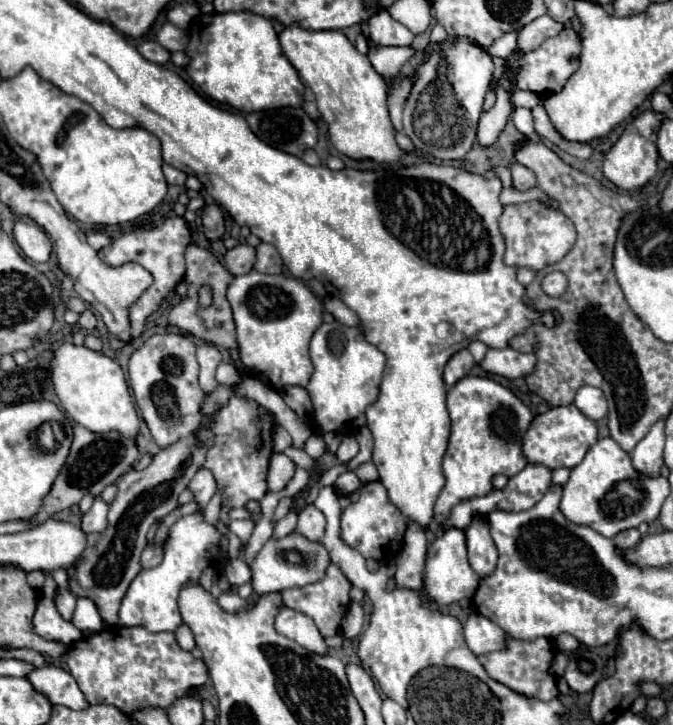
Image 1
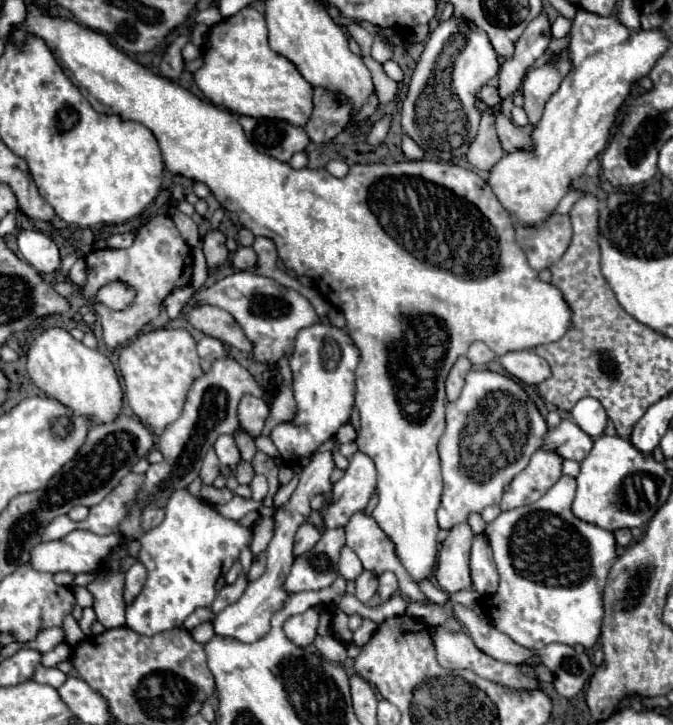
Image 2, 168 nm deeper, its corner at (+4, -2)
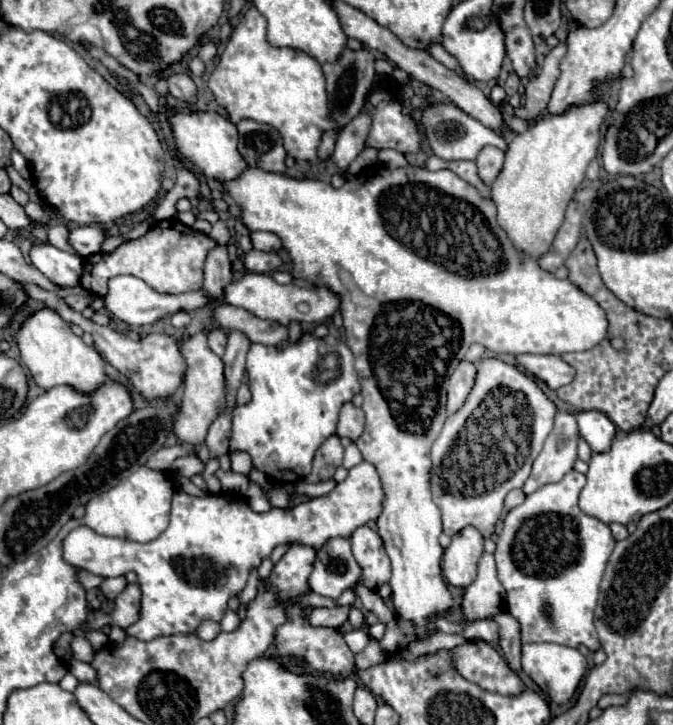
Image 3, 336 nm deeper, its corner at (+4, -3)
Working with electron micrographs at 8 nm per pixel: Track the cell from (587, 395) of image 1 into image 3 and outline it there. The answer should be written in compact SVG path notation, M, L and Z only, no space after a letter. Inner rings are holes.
M581 411L577 413L579 435L591 445L593 451L607 451L615 437L613 421L601 411Z

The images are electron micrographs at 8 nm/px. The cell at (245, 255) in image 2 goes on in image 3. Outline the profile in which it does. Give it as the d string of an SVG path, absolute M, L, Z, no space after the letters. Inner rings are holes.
M251 249L245 259L243 259L245 267L253 273L273 273L279 265L281 265L281 259L277 253L265 253L265 251L255 251Z

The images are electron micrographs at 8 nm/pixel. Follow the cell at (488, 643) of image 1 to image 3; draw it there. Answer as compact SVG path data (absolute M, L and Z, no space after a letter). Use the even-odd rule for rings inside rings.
M523 643L521 661L523 661L523 671L555 703L567 703L575 695L575 691L587 671L587 659L577 649L565 647L565 645L555 645L555 643Z

